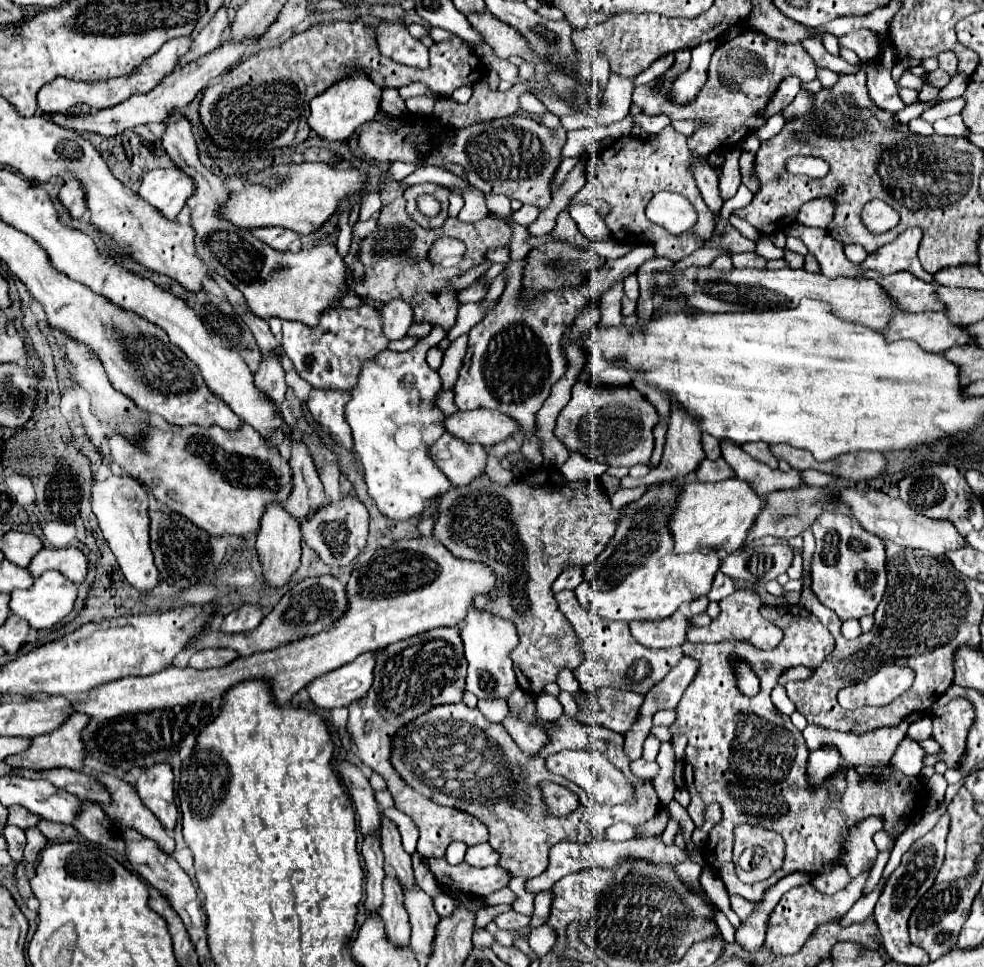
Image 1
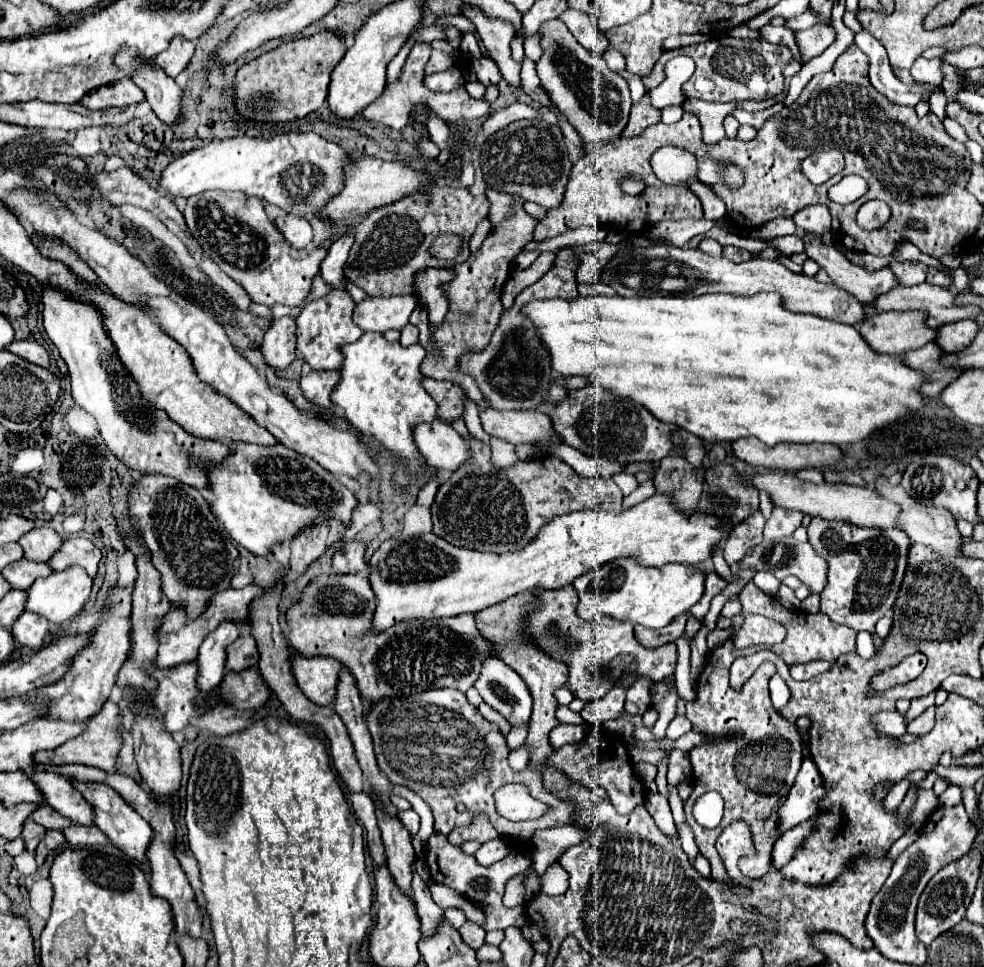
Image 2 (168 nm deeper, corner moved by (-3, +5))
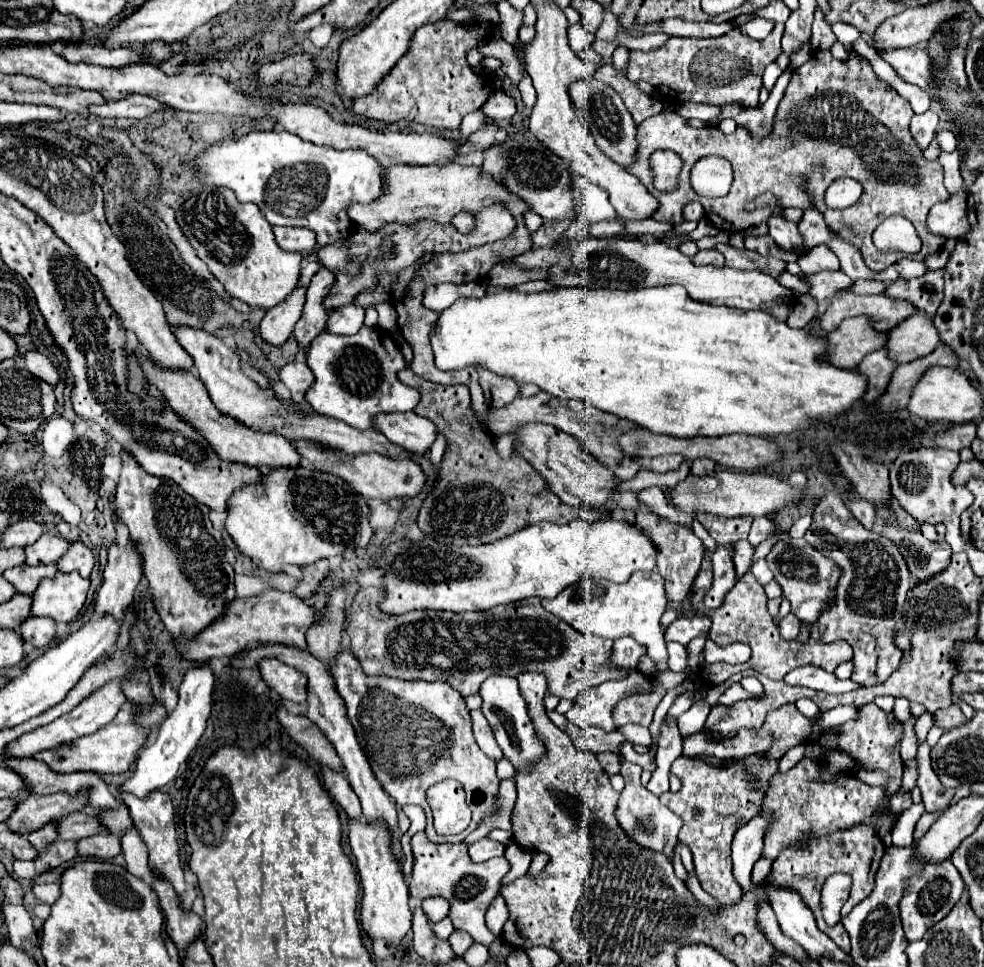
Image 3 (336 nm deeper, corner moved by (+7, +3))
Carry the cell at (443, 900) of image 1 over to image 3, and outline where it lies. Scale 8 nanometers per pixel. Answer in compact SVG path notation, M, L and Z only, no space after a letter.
M444 918L444 920L440 920L440 922L436 922L434 924L434 928L432 928L434 932L436 932L436 936L440 936L442 940L446 940L452 932L454 932L454 926L452 926L452 922L450 922L450 918Z

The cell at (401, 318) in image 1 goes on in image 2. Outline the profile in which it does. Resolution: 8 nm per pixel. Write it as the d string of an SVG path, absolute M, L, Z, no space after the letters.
M390 296L390 298L366 298L354 308L354 324L364 332L386 332L390 328L402 330L418 304L417 297Z

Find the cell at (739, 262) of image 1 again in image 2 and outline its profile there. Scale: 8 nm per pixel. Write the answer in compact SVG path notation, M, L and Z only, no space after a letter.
M724 246L722 248L722 256L732 260L732 262L746 262L746 260L752 258L752 254L748 250L740 250L736 246Z

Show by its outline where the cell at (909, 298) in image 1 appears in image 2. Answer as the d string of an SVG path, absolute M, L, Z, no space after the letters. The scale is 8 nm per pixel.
M804 232L800 238L802 238L802 242L804 242L804 248L806 248L808 258L814 260L820 268L824 268L824 270L828 272L828 276L832 278L832 282L834 282L838 288L850 292L850 294L856 296L862 304L868 304L868 302L876 300L880 294L888 292L888 290L894 288L894 286L898 286L898 284L896 284L896 278L894 278L894 274L892 274L890 268L882 268L882 270L878 270L878 272L868 272L868 270L864 270L864 268L854 266L852 262L848 262L848 260L844 258L844 252L840 252L838 248L826 246L826 244L820 240L818 234L814 234L814 232Z

